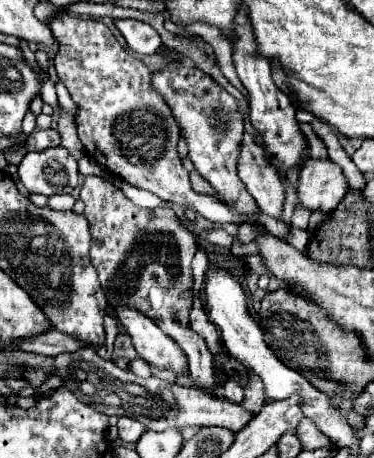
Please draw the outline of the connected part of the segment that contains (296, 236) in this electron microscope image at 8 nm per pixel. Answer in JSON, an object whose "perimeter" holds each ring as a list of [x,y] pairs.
{"perimeter":[[[293,228],[293,232],[291,232],[291,240],[287,240],[291,246],[295,246],[299,252],[307,252],[307,244],[309,244],[309,240],[311,240],[311,234],[307,232],[307,230],[297,230],[297,228]]]}

